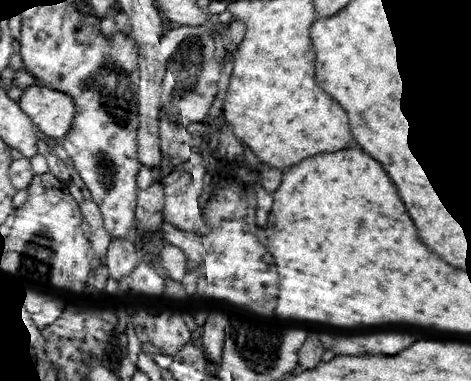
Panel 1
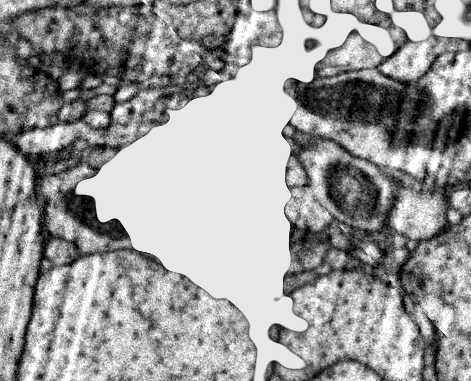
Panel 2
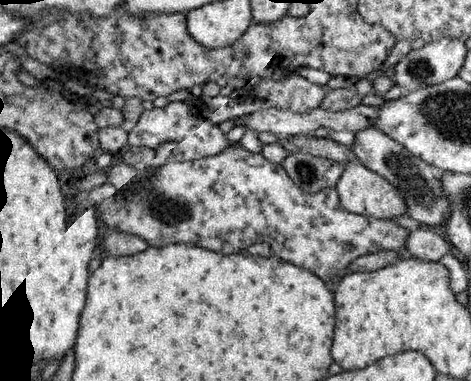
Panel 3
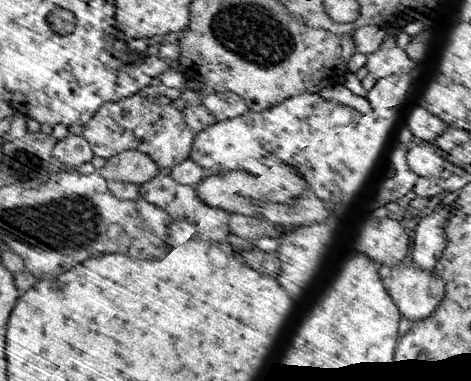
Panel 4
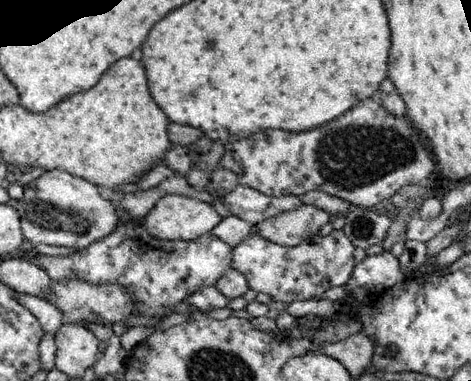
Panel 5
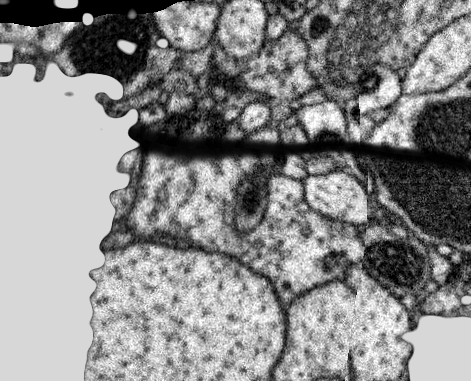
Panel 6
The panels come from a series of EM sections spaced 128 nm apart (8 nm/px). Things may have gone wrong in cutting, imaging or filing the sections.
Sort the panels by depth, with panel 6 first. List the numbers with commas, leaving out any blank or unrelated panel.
6, 3, 2, 1, 5, 4

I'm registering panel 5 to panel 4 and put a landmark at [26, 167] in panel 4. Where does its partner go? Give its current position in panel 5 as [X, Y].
[416, 202]

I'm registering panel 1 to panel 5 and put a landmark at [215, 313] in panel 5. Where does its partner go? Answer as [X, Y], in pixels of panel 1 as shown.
[97, 257]

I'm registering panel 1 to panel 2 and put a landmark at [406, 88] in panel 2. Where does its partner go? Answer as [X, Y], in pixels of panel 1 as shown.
[69, 93]

